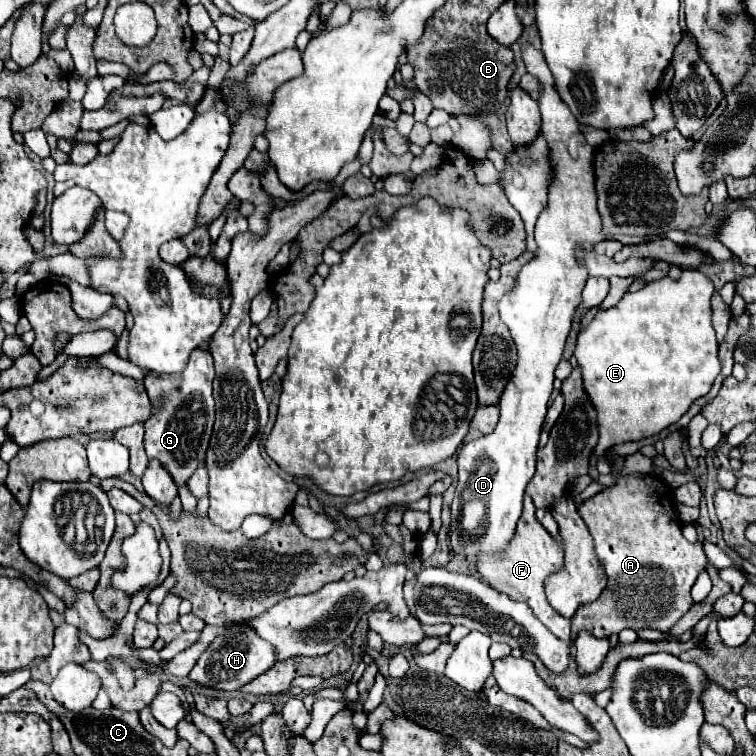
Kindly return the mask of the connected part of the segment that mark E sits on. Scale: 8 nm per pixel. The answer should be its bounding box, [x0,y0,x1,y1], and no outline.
[575,270,721,468]

